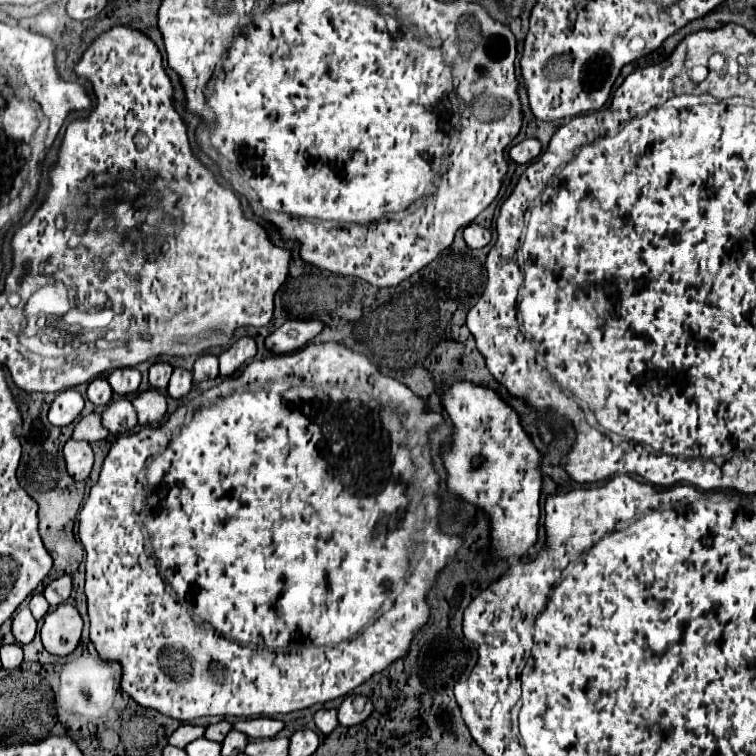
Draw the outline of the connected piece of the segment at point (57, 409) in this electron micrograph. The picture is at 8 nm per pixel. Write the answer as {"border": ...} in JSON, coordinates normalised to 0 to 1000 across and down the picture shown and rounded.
{"border":[[[101,513],[79,519],[66,537],[63,556],[69,563],[90,563],[106,550],[108,540],[111,540],[111,526]]]}

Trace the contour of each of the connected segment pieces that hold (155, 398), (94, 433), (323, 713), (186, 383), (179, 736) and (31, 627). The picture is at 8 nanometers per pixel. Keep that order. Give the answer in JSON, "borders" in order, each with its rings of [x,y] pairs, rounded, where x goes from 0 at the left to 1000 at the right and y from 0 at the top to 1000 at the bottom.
{"borders":[[[[193,516],[180,521],[175,526],[175,537],[180,540],[185,563],[204,563],[214,558],[220,548],[220,526],[206,516]]],[[[116,548],[111,550],[98,571],[95,571],[95,579],[98,582],[114,582],[114,585],[127,585],[127,582],[138,582],[146,571],[132,561],[132,550],[130,548]]],[[[423,937],[423,939],[415,944],[415,958],[421,960],[421,966],[423,966],[426,971],[437,971],[437,968],[447,960],[444,939],[431,939],[431,937]]],[[[233,487],[228,500],[225,500],[225,508],[222,508],[222,521],[230,526],[230,529],[238,529],[243,526],[254,513],[254,495],[249,489],[241,489],[241,487]]],[[[241,958],[241,960],[235,960],[235,963],[225,971],[222,981],[225,981],[228,987],[233,987],[233,989],[246,989],[246,984],[251,984],[254,979],[267,976],[267,974],[270,974],[270,960]]],[[[26,804],[16,817],[16,839],[24,852],[40,852],[48,839],[48,820],[40,810],[40,804]]]]}

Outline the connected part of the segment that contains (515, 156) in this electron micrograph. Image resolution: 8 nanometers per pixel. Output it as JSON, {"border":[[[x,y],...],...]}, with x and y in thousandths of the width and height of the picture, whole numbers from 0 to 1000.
{"border":[[[701,183],[701,185],[690,185],[688,190],[675,196],[675,212],[683,217],[698,217],[701,212],[706,212],[714,204],[717,193],[712,185]]]}

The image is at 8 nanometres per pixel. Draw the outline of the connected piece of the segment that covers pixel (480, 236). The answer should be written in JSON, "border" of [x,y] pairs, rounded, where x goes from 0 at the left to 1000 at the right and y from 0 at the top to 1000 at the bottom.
{"border":[[[619,296],[614,302],[614,317],[622,328],[640,328],[648,320],[648,307],[640,299]]]}

